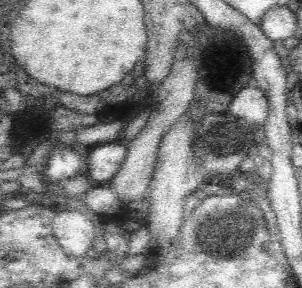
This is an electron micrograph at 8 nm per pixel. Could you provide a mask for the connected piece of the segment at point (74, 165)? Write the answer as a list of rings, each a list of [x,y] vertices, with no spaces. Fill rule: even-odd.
[[[58,144],[44,166],[44,180],[55,185],[64,179],[72,178],[76,173],[81,173],[85,164],[86,159],[72,146]]]

